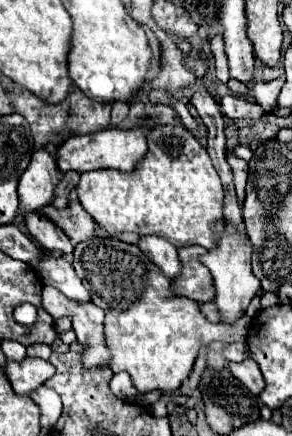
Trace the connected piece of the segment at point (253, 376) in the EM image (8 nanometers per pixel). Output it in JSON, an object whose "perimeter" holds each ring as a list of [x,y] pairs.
{"perimeter":[[[245,358],[245,360],[239,362],[239,364],[231,364],[229,370],[231,370],[231,374],[233,374],[251,394],[259,394],[259,392],[263,390],[265,382],[263,382],[261,370],[259,370],[259,366],[255,364],[255,360]]]}

